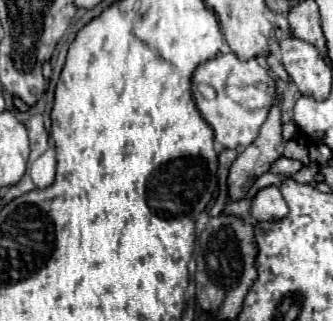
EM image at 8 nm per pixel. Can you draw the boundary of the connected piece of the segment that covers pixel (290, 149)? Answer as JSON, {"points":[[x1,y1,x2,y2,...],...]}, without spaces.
{"points":[[294,139,287,141,283,155,288,158,299,160,304,165,309,165,311,162,308,148,299,144]]}

